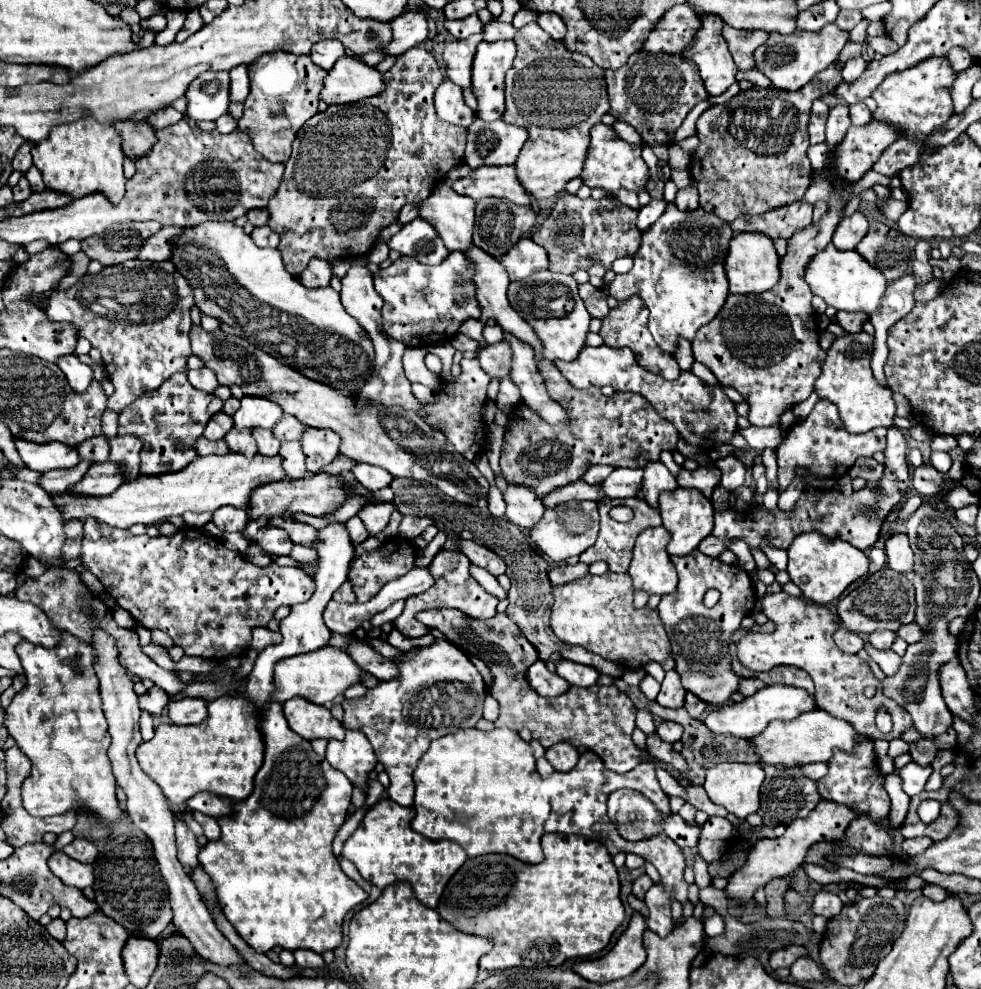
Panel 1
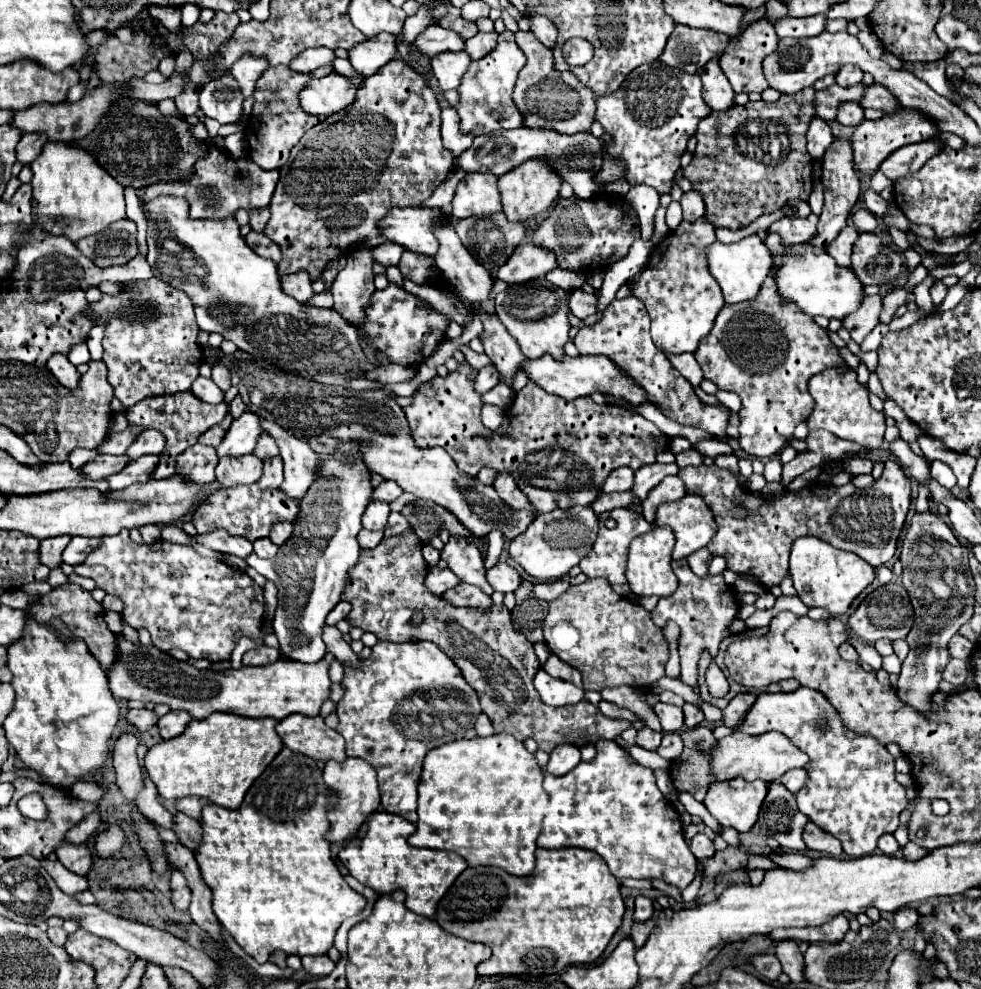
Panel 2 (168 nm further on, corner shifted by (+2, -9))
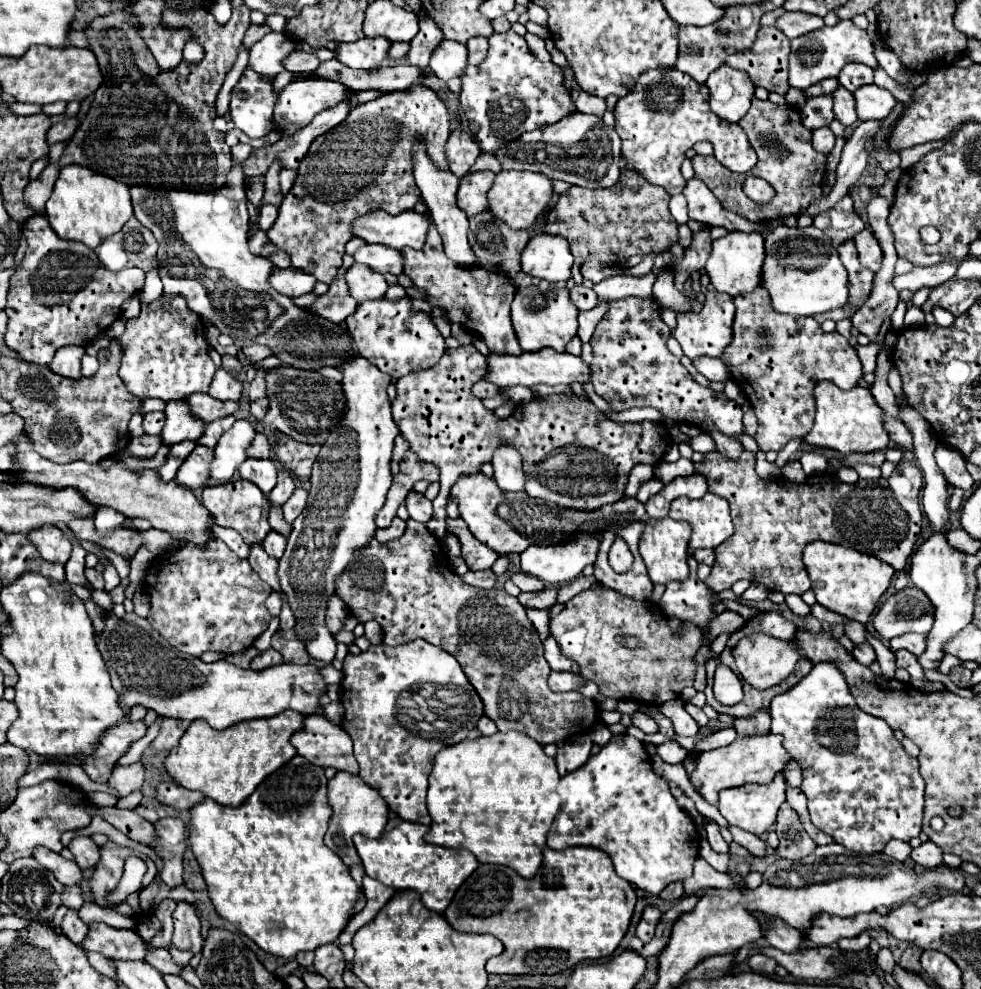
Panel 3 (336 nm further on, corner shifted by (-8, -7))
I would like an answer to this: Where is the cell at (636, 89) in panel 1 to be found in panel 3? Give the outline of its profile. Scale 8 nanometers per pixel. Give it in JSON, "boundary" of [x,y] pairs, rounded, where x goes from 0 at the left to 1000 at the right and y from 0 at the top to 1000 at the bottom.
{"boundary":[[[687,68],[656,72],[642,94],[630,100],[626,118],[628,134],[634,141],[638,171],[648,173],[663,187],[677,189],[681,197],[693,197],[697,193],[699,181],[693,175],[693,167],[699,161],[699,153],[709,143],[726,143],[730,161],[744,173],[760,175],[771,167],[771,155],[758,132],[754,132],[750,124],[742,124],[724,112],[722,88]]]}

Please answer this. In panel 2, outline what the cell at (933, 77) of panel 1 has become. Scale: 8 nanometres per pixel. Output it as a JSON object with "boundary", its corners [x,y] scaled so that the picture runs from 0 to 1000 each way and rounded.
{"boundary":[[[887,86],[883,88],[883,98],[879,98],[879,102],[875,102],[875,106],[879,110],[901,110],[903,114],[909,114],[911,110],[915,110],[915,102],[911,100],[911,96],[899,88],[899,86]]]}

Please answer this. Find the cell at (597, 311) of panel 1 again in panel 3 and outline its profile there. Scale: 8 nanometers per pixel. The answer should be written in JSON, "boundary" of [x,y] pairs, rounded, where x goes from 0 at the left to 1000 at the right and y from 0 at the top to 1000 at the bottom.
{"boundary":[[[585,288],[581,292],[581,302],[583,302],[583,306],[587,306],[589,314],[599,314],[610,308],[608,296],[603,292],[597,292],[595,288]]]}

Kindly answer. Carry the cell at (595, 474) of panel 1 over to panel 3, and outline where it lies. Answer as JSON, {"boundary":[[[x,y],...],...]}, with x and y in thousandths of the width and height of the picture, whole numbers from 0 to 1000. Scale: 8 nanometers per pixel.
{"boundary":[[[648,470],[642,480],[640,480],[640,488],[638,488],[638,503],[646,503],[652,494],[654,488],[663,486],[667,480],[665,480],[665,474],[667,472],[656,472],[656,470]]]}

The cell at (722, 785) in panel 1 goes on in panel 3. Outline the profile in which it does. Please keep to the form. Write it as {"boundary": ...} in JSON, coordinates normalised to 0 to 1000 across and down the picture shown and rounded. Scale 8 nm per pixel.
{"boundary":[[[791,784],[787,792],[783,794],[754,794],[754,796],[746,796],[746,798],[738,798],[734,800],[734,810],[732,810],[732,818],[736,822],[736,826],[744,832],[750,834],[762,842],[769,844],[777,844],[785,838],[785,834],[791,830],[791,822],[795,818],[795,814],[799,812],[801,804],[801,790],[799,784]]]}

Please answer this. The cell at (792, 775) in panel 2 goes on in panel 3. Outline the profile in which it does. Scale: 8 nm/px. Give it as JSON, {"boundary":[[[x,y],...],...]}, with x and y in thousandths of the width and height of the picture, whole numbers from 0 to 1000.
{"boundary":[[[811,769],[803,771],[803,776],[799,778],[799,786],[801,786],[801,790],[807,796],[815,796],[815,792],[818,792],[818,778],[815,778],[815,774]]]}

